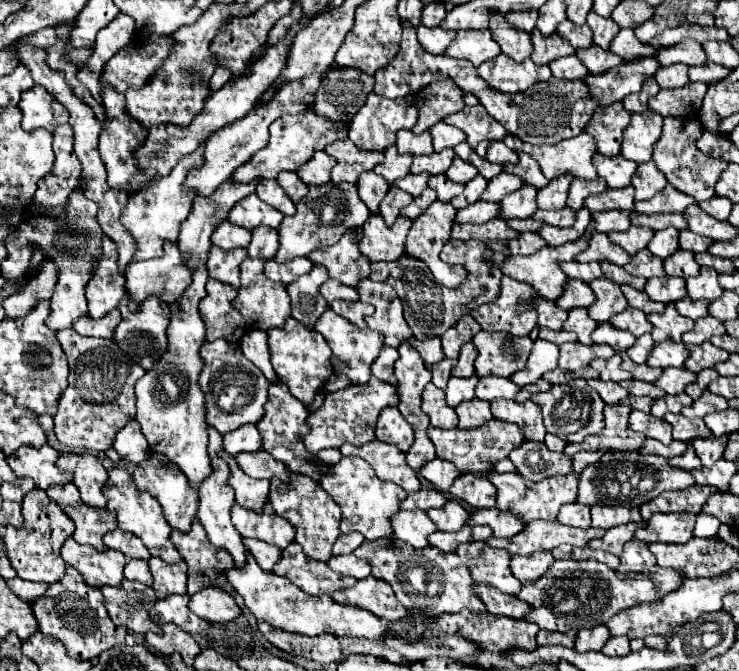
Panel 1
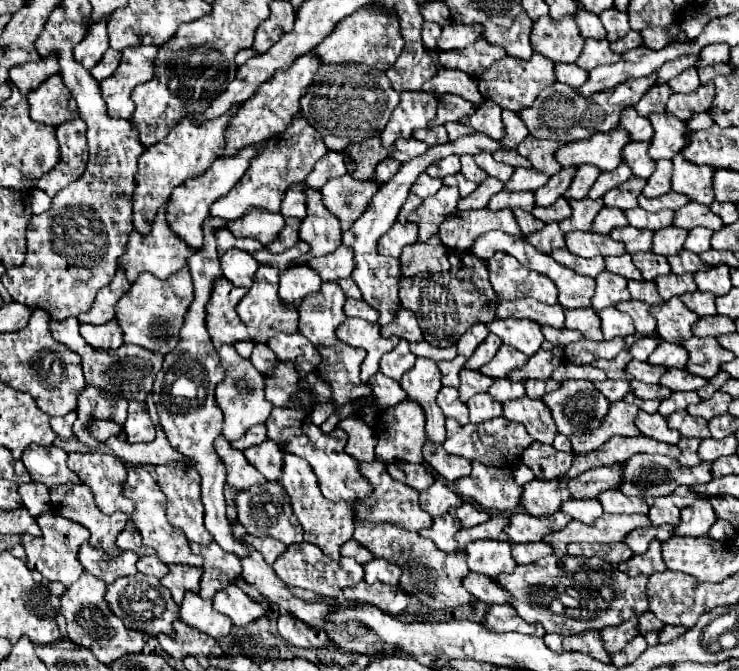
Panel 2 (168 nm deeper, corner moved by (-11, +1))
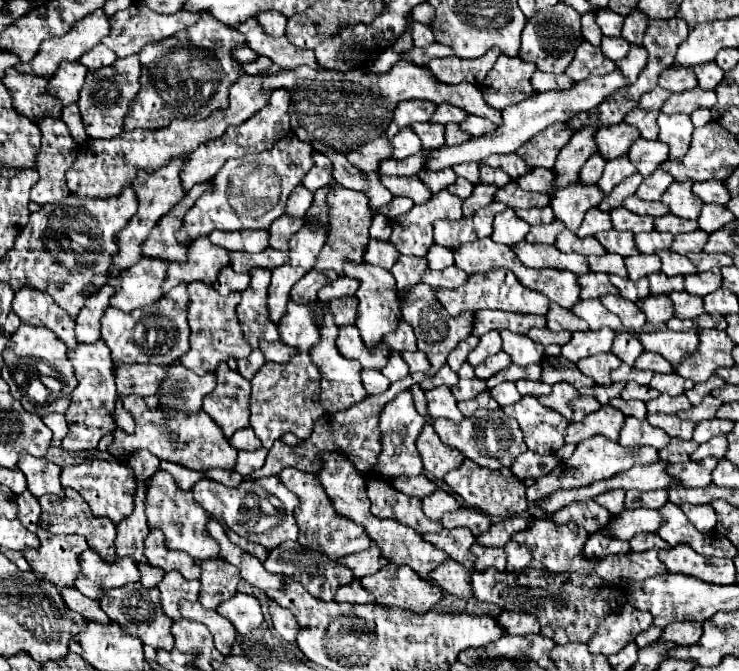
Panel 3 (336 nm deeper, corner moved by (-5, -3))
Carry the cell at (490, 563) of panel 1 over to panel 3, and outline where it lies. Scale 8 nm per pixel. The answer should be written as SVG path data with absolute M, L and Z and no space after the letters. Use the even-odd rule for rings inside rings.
M473 544L473 554L477 556L475 568L497 568L505 570L505 550L503 548L487 548L481 544Z

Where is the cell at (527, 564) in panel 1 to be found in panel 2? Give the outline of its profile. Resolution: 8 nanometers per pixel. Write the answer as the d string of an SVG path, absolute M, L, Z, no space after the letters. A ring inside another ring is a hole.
M531 542L531 544L513 544L513 558L517 564L531 564L543 556L553 554L551 544Z

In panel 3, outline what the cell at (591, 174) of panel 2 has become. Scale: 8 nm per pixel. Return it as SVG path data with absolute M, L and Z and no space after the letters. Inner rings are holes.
M595 152L595 154L585 162L585 166L581 168L579 178L581 178L585 184L595 184L595 182L601 178L603 166L605 166L605 158L603 158L599 152Z

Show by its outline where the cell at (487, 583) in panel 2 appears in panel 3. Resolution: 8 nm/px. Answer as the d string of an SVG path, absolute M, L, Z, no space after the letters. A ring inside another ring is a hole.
M445 560L427 578L429 578L429 582L443 588L447 594L453 594L459 598L473 596L469 592L469 570L455 560Z

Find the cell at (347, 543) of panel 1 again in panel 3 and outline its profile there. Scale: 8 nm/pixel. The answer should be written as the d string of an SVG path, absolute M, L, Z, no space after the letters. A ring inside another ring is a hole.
M371 546L365 552L355 552L355 554L343 556L341 560L345 560L345 564L349 564L355 578L363 578L367 574L373 574L389 564L389 560L381 554L381 550L377 546Z

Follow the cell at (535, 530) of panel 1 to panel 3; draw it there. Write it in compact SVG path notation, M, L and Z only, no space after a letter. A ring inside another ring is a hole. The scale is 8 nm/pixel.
M625 510L617 518L613 518L607 526L611 536L617 536L619 540L631 540L635 534L641 532L657 532L665 524L665 518L659 510Z

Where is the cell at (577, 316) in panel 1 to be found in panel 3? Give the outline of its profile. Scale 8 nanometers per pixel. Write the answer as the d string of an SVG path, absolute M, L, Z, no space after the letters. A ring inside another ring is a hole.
M549 302L549 312L547 312L545 320L547 320L547 328L555 330L555 332L559 332L559 330L569 330L569 332L579 330L579 332L583 332L583 330L589 328L585 324L585 320L573 316L569 310L565 310L565 308L561 308L561 306L553 304L553 302Z

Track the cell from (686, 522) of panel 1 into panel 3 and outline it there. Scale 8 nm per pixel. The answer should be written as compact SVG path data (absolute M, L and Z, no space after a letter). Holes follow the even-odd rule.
M685 504L685 508L681 508L685 512L685 516L689 518L689 522L701 530L701 532L709 532L715 528L715 512L713 512L713 506L705 504L705 506L693 506L693 504Z

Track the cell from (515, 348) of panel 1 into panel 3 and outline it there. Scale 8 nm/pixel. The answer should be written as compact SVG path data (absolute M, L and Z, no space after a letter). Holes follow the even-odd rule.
M499 352L499 354L493 354L489 358L485 358L479 366L475 366L475 376L481 378L481 380L487 380L489 376L497 374L499 370L507 368L511 364L509 356L505 356L505 352Z

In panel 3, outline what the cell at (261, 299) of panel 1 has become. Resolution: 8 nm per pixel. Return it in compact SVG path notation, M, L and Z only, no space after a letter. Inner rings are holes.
M255 268L249 274L251 274L251 284L241 294L237 314L239 314L239 324L243 328L245 340L253 348L257 348L257 344L261 340L277 342L279 332L277 332L277 326L269 320L269 312L265 312L265 300L267 300L271 272L267 268Z

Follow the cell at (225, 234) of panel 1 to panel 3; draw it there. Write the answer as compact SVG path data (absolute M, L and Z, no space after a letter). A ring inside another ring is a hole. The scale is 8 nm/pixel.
M201 236L193 248L187 252L185 264L169 264L167 268L167 280L163 282L163 294L167 294L173 286L185 282L203 282L213 284L213 270L221 270L229 264L229 252L225 248L217 248L209 242L207 236Z

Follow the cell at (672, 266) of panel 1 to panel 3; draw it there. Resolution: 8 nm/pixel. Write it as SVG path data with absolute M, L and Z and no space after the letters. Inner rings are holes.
M661 250L661 252L657 252L657 256L661 258L661 264L663 264L661 270L667 276L675 276L675 274L685 276L685 274L695 274L697 272L693 262L683 254L675 254L671 250Z

